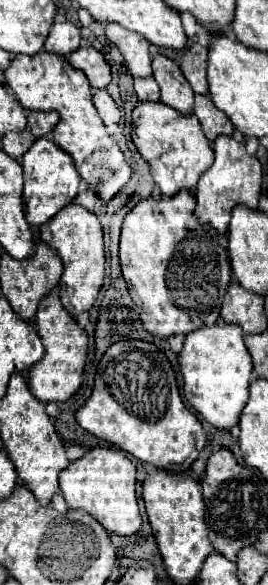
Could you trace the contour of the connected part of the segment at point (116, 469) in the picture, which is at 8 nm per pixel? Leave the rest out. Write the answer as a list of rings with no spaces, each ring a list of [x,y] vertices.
[[[96,447],[86,455],[70,463],[60,473],[60,489],[70,509],[84,509],[90,513],[108,533],[130,537],[142,527],[142,517],[136,499],[136,467],[118,449]]]

